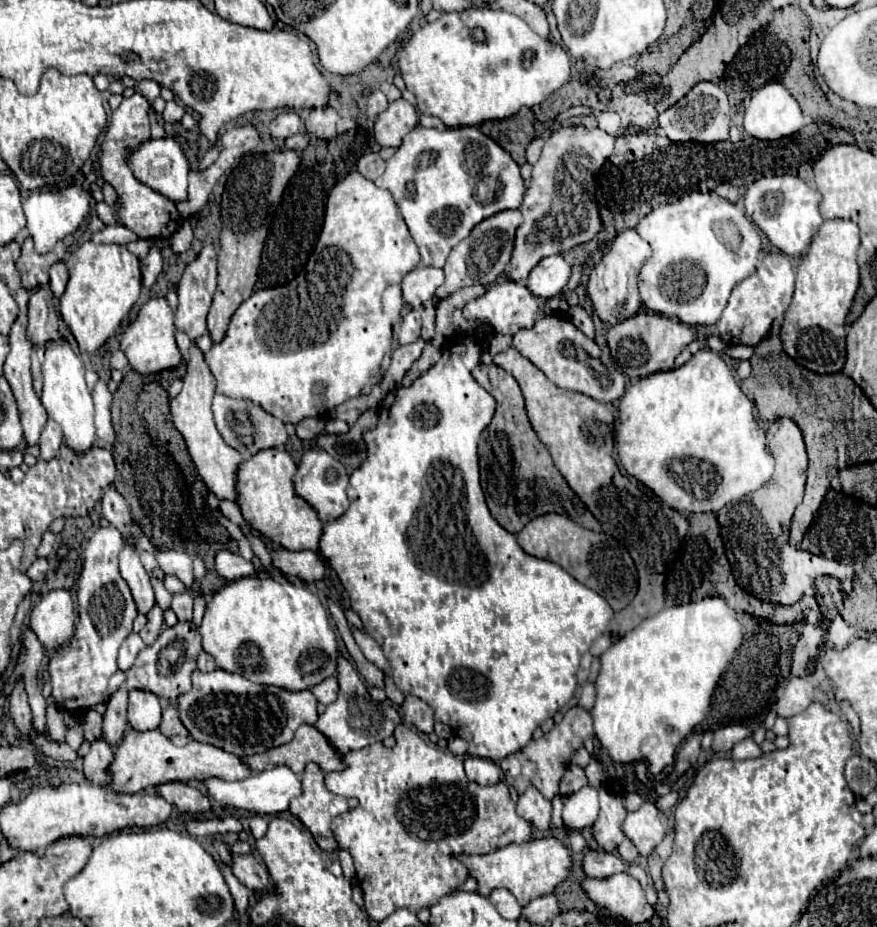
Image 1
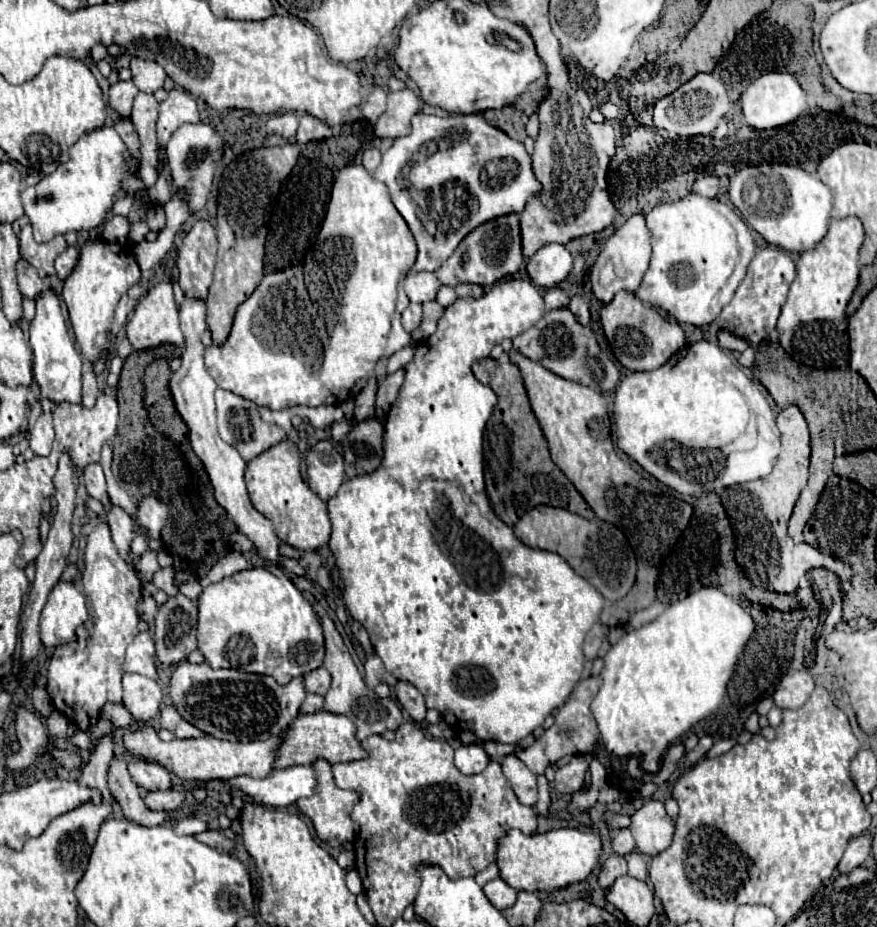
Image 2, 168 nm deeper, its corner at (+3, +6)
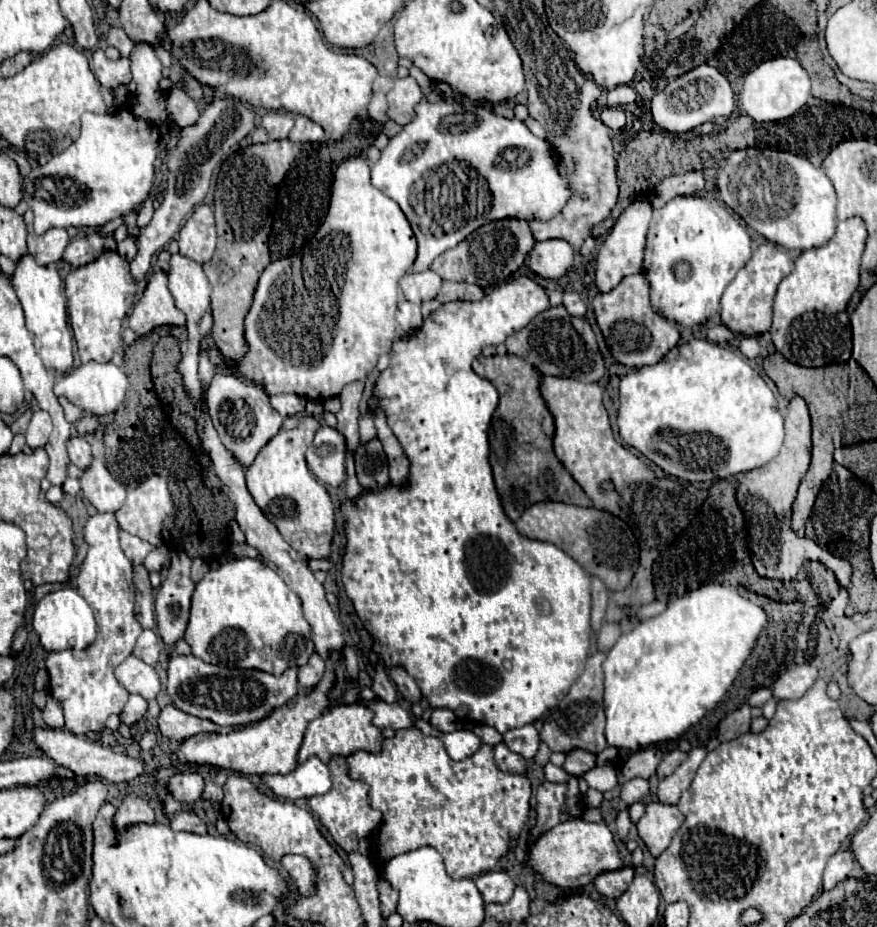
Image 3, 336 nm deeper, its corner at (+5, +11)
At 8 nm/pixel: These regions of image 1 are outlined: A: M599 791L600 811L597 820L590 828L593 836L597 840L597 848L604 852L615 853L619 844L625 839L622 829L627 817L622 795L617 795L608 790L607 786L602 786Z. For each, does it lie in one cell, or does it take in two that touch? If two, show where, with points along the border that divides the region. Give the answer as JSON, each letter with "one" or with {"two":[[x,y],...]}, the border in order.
{"A":"one"}

